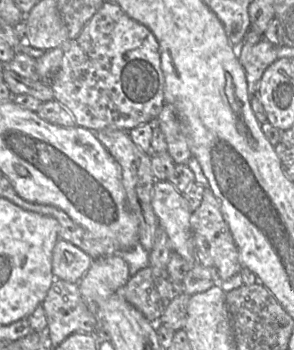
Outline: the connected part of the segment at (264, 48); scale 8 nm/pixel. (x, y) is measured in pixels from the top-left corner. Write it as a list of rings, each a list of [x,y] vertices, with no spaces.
[[[265,39],[255,44],[242,43],[237,47],[237,58],[246,73],[249,96],[253,97],[264,71],[278,59],[276,47]]]

